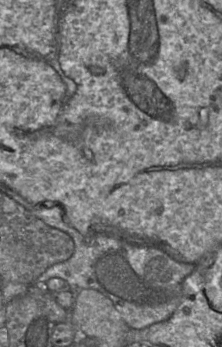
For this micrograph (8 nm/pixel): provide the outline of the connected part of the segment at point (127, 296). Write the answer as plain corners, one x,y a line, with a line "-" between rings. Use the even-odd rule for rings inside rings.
57,205
29,211
47,225
67,233
74,242
73,255
46,269
35,285
45,287
49,279
60,277
69,284
75,298
82,289
95,289
113,302
130,329
145,329
163,322
178,308
183,280
194,271
194,264
179,262
154,246
132,244
105,234
84,236
63,220

